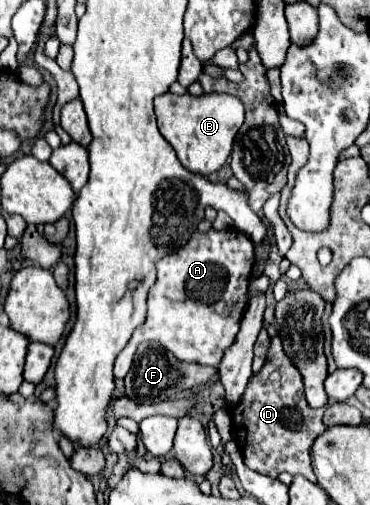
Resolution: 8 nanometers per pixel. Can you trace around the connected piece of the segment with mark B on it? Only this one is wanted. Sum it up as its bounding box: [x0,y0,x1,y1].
[154,92,244,176]

